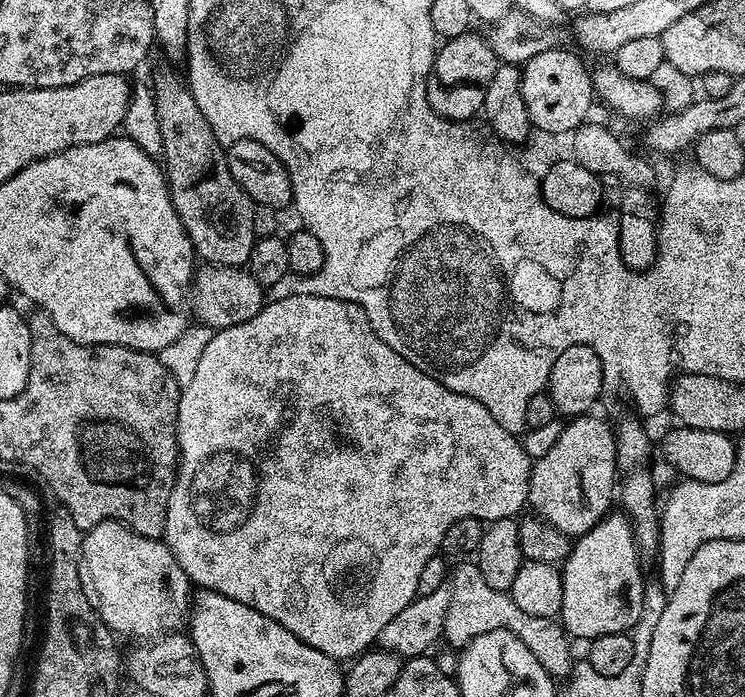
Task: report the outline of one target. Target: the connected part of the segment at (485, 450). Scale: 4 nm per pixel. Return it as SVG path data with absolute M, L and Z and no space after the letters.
M321 296L269 299L250 322L209 335L206 350L198 358L198 370L194 370L194 378L183 385L180 394L176 442L179 460L176 485L170 494L162 539L189 581L197 589L226 594L226 598L234 598L234 602L242 602L266 614L266 618L274 618L290 634L338 662L351 662L369 651L379 641L383 628L416 599L422 566L437 556L442 534L458 518L473 516L485 522L513 518L520 507L528 504L528 483L534 463L523 446L518 446L517 437L502 430L482 402L474 402L474 398L466 398L442 386L430 374L410 366L402 354L390 350L378 338L370 326L370 318L354 302Z

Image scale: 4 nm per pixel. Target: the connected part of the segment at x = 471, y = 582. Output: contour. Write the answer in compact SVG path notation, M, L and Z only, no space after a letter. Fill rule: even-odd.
M460 562L457 564L460 565L457 568L455 565L450 572L452 597L450 598L449 609L446 612L443 639L445 641L448 639L453 644L453 649L459 650L466 647L474 638L478 638L478 634L490 634L490 630L505 628L510 630L510 634L514 634L518 638L522 638L522 642L526 642L527 648L534 652L534 658L538 658L538 662L542 662L542 666L549 675L553 678L567 677L568 673L572 671L574 655L572 656L572 648L568 645L570 637L565 632L563 624L550 616L535 616L534 614L526 614L526 610L518 610L518 606L513 602L509 593L494 590L486 583L486 578L482 578L480 567L475 562Z

